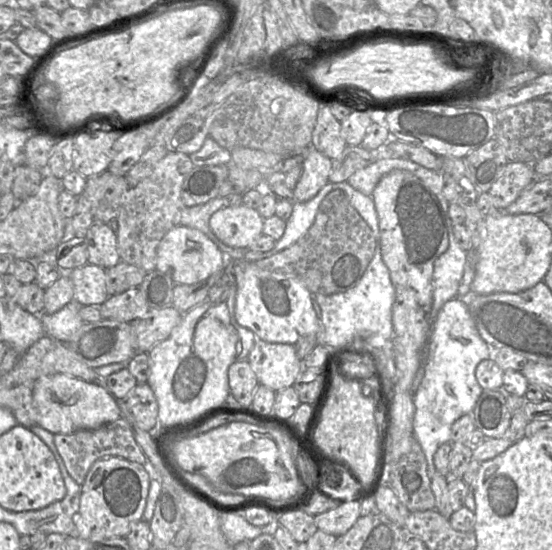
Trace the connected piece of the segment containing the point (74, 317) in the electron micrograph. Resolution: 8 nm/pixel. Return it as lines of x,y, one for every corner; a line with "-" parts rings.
72,300
56,313
42,313
40,320
45,334
67,343
84,323
79,314
81,307
82,305

